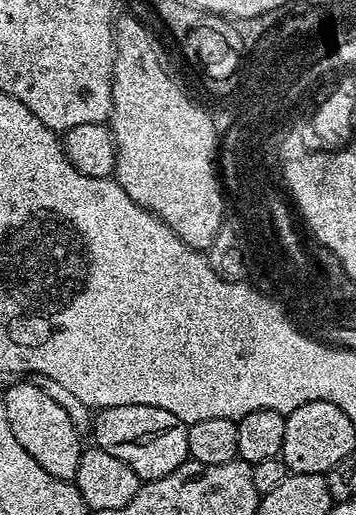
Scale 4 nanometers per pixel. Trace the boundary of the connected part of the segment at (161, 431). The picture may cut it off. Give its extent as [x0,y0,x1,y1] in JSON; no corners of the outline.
[94,405,189,481]

